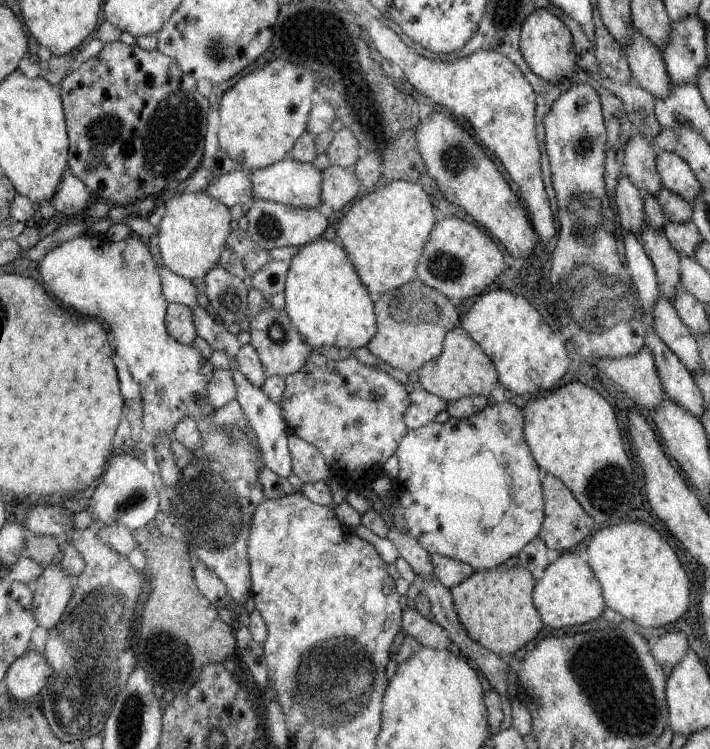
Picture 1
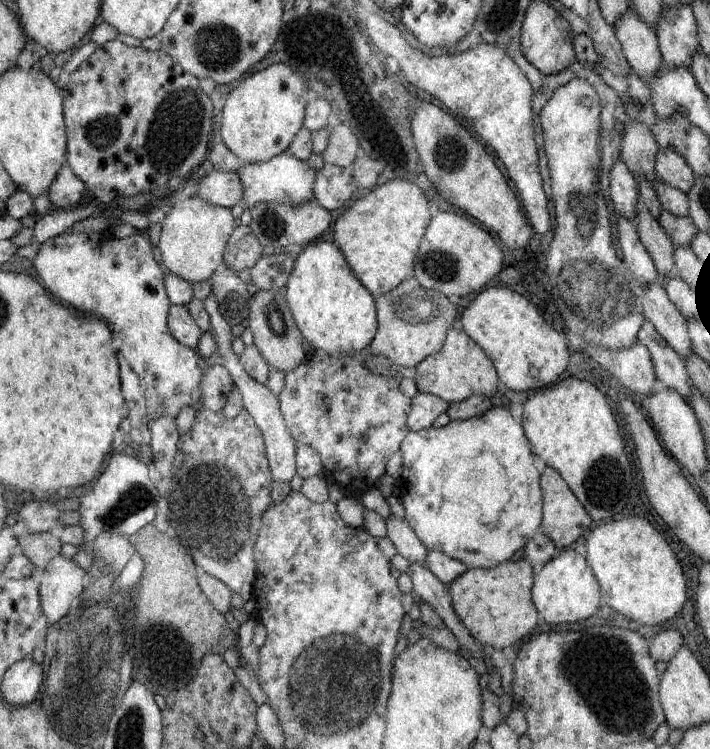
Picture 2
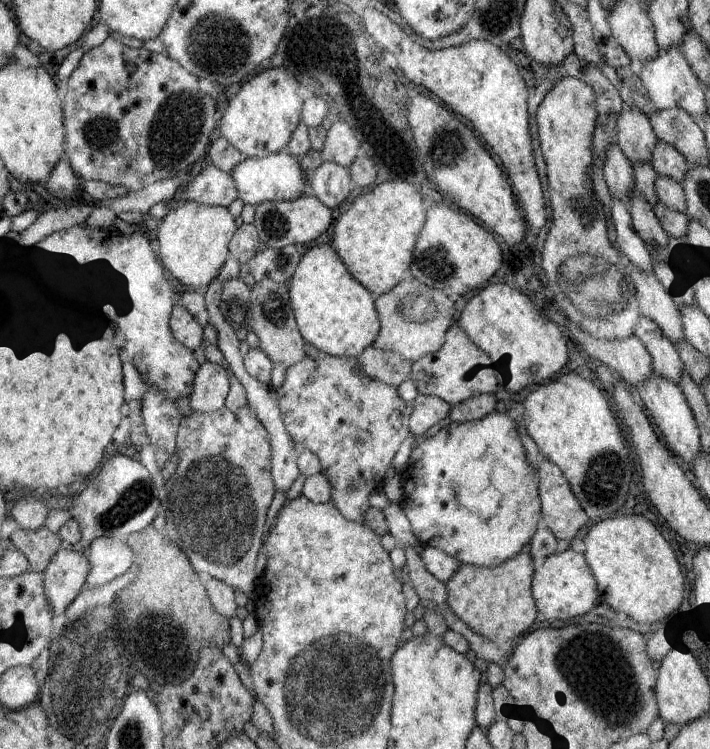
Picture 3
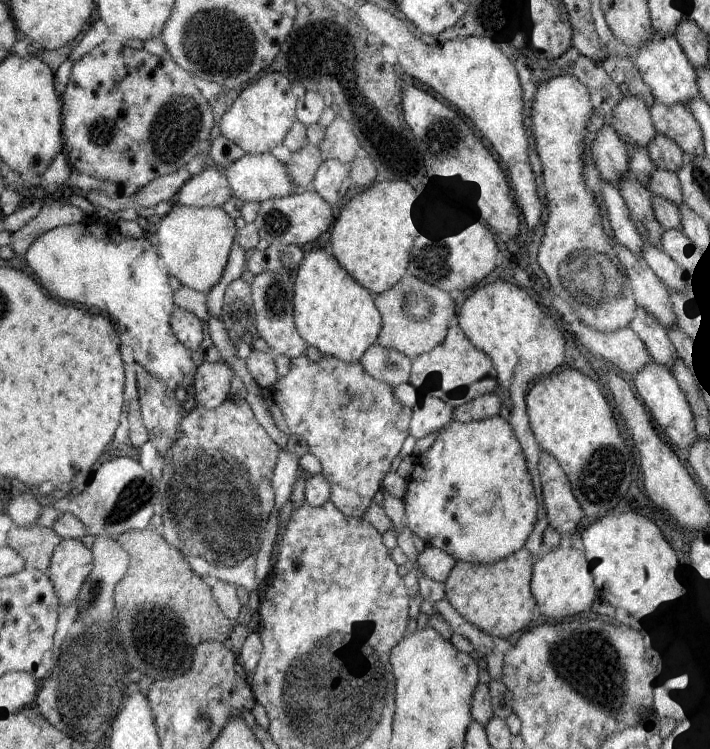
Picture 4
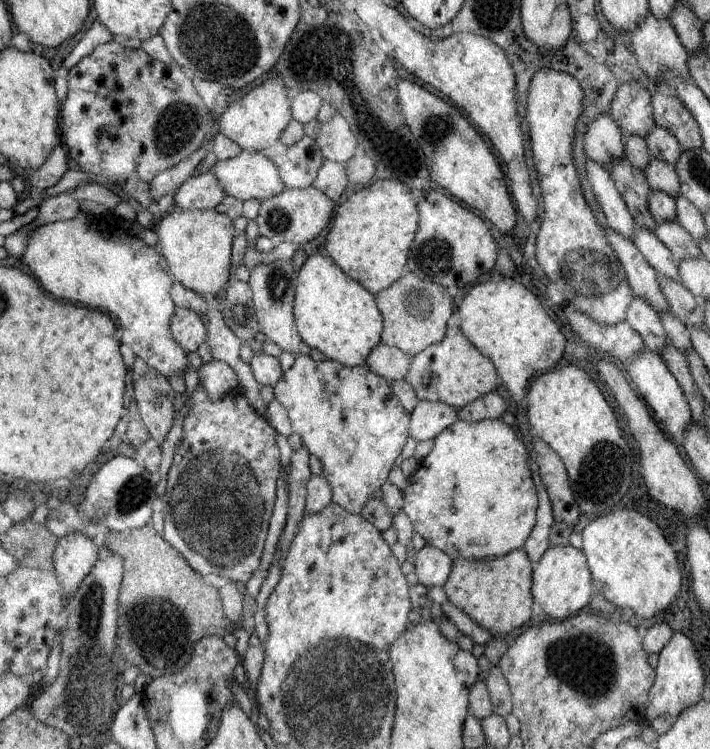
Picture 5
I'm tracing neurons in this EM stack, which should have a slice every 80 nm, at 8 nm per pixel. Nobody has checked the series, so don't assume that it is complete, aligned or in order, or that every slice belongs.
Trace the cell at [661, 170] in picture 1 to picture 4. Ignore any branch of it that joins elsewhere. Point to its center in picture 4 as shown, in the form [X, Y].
[665, 154]

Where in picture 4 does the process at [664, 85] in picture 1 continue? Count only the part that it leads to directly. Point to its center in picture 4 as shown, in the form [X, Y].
[623, 0]

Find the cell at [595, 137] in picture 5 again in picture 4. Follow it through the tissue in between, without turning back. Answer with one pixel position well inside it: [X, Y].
[612, 156]

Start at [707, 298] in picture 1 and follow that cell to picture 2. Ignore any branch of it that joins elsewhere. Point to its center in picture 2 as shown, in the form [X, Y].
[687, 266]

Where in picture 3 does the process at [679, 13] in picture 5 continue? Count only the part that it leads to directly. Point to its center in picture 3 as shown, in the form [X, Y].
[701, 59]

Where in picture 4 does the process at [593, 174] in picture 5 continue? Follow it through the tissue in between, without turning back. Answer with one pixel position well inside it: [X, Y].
[627, 235]

